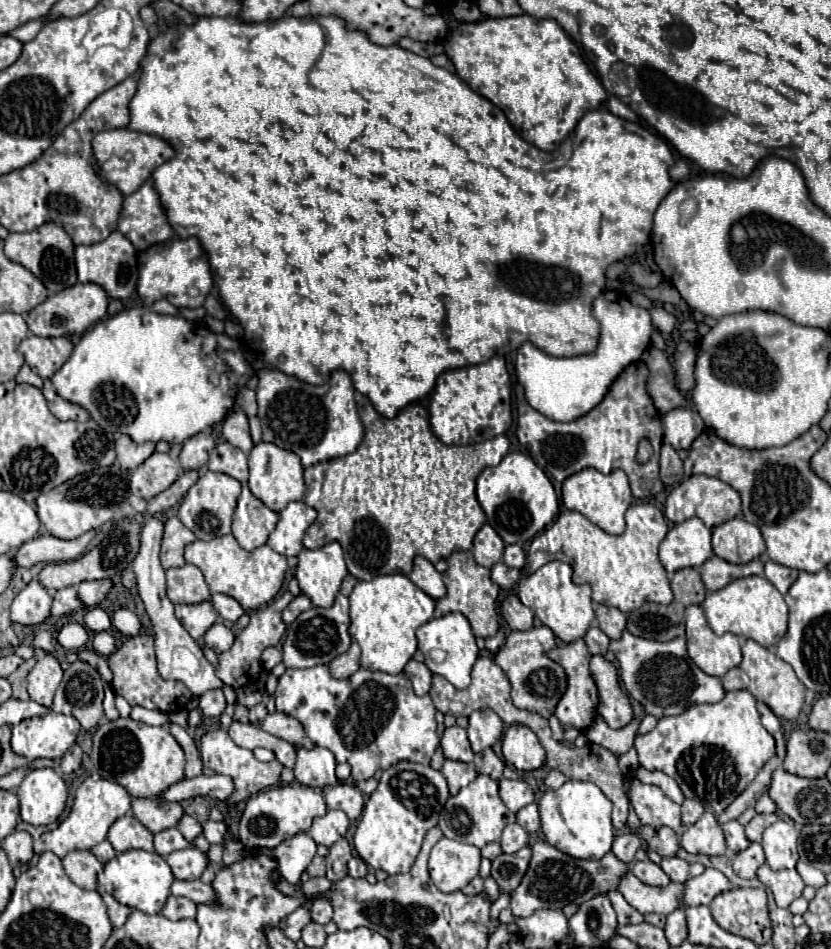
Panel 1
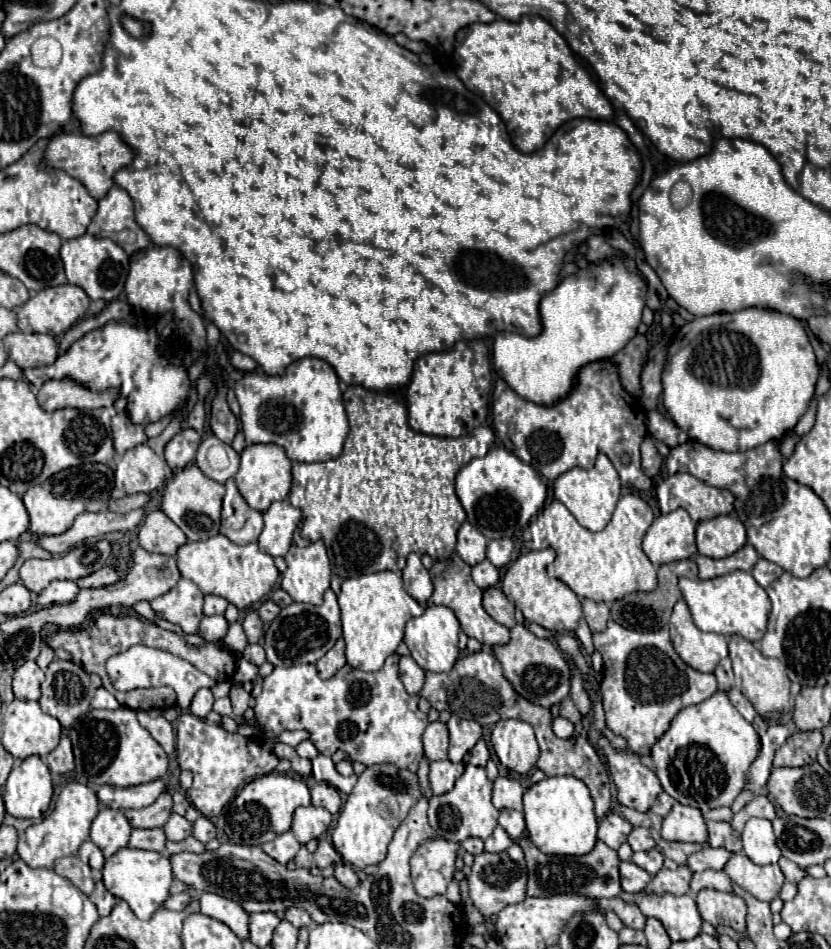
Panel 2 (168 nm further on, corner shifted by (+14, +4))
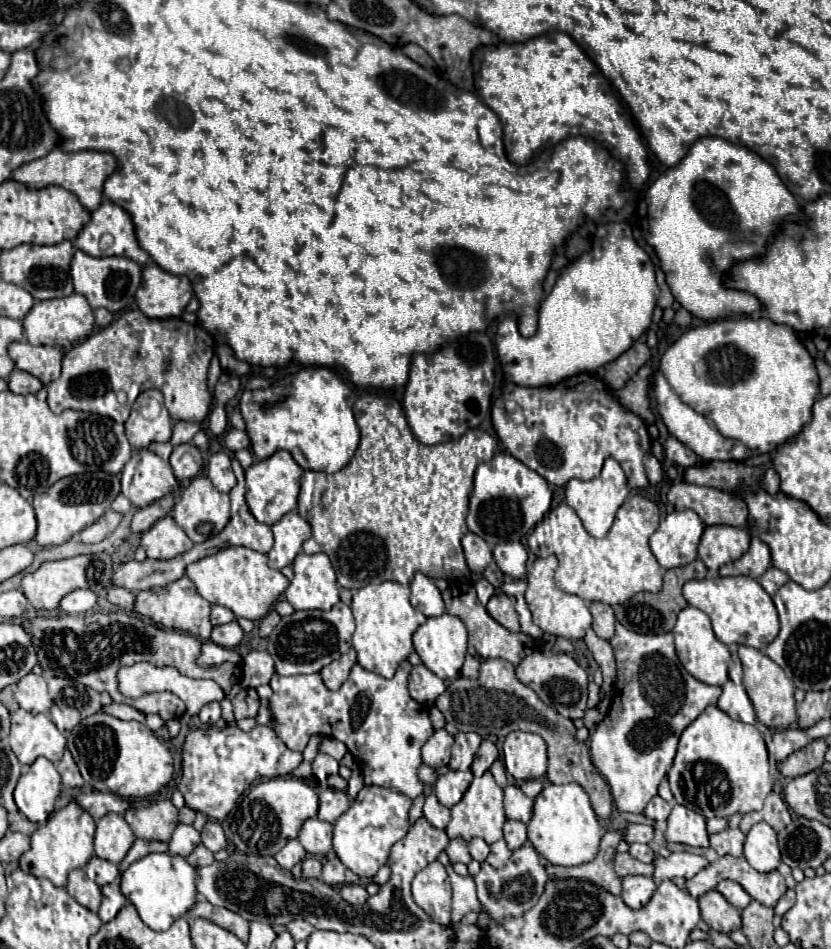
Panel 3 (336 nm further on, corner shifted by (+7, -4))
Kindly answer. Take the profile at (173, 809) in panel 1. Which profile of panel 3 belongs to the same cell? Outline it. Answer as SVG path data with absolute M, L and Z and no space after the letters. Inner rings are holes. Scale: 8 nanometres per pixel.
M161 800L149 806L127 810L125 820L137 838L167 842L177 826L177 808L171 800Z

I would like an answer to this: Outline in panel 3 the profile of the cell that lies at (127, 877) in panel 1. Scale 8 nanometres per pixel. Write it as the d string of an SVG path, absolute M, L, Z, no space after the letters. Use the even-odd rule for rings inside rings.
M147 854L121 872L121 894L133 902L137 914L151 930L163 932L193 906L197 894L195 868L189 866L183 856Z

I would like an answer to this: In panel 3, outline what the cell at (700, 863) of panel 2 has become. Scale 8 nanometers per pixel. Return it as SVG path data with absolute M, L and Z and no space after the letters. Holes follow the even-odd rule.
M673 852L669 858L655 858L655 874L653 878L659 882L663 878L693 878L697 872L709 866L705 856L689 854L689 852Z

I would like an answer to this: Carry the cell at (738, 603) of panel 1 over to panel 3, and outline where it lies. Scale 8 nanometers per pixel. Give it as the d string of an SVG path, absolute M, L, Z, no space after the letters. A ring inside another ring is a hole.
M711 576L705 580L689 580L683 586L683 596L691 606L699 608L711 618L715 636L728 646L733 644L751 646L763 652L779 634L775 604L771 596L753 578Z

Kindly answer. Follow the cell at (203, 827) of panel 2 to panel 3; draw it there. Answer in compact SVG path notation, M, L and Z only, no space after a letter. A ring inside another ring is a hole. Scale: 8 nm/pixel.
M207 822L205 828L201 830L201 842L211 850L211 852L217 852L217 850L223 850L227 846L227 840L225 840L225 834L223 834L223 828L217 824L217 822Z

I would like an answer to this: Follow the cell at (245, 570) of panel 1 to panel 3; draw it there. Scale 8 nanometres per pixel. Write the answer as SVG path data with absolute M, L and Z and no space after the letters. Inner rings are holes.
M229 546L219 550L217 554L205 556L189 564L185 574L191 578L197 592L207 602L227 606L233 610L237 618L247 618L247 620L261 620L289 586L289 580L279 570L269 568L265 554L241 546Z

